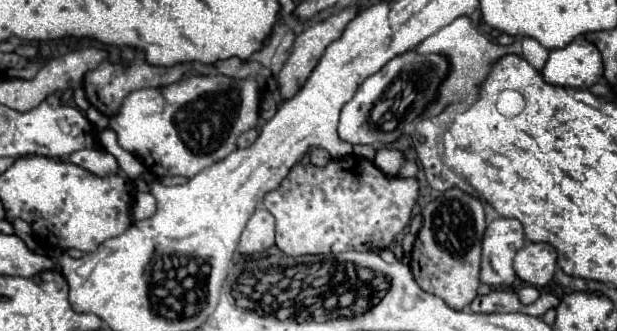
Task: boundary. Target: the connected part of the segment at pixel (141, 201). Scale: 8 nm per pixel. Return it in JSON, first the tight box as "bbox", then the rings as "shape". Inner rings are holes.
{"bbox":[131,194,155,220],"shape":[[[137,194],[131,204],[133,220],[145,220],[155,214],[155,198],[151,194]]]}

